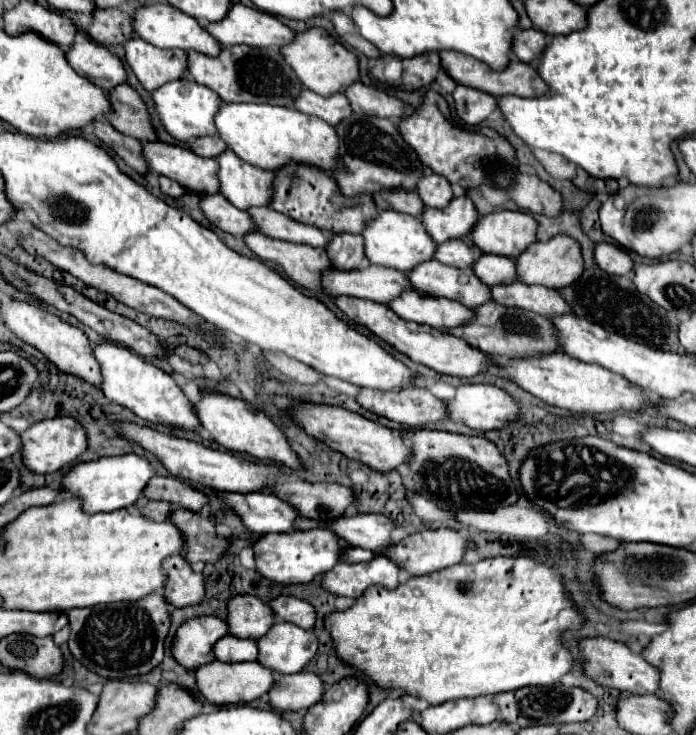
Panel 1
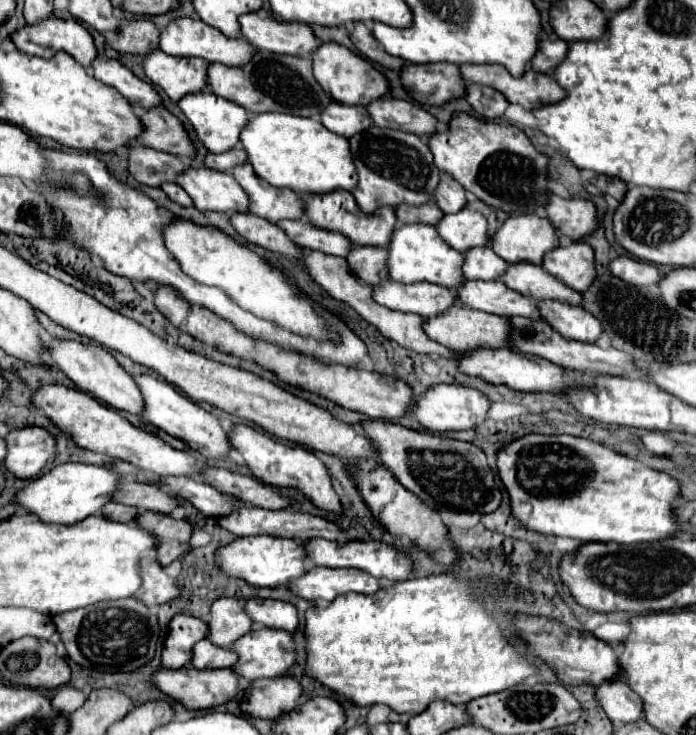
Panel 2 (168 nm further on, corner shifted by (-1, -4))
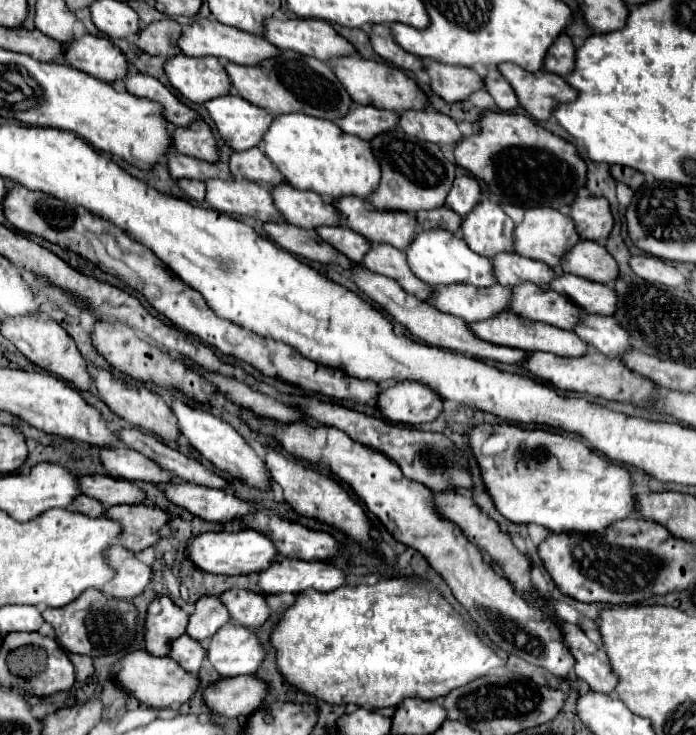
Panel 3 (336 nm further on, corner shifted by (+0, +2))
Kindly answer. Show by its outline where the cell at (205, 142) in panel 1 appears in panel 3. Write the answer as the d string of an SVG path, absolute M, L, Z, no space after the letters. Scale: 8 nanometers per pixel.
M259 148L233 152L229 158L229 170L233 172L235 178L251 178L267 186L269 184L277 186L285 182L281 172L271 164L271 160Z

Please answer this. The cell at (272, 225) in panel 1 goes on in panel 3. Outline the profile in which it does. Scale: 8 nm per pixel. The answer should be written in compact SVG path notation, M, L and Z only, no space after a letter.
M319 226L315 230L321 236L321 240L329 242L337 252L347 256L355 264L359 264L363 254L371 248L371 244L361 234L357 234L345 226Z

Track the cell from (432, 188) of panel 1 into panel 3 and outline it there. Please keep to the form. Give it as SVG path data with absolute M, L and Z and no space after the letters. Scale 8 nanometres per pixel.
M457 172L453 188L447 194L447 206L451 210L455 210L459 216L471 212L471 208L479 202L481 198L481 188L477 184L477 180L469 174L461 174Z

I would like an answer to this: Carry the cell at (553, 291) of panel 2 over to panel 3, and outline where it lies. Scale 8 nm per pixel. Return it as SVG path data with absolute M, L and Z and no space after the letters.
M559 272L551 282L549 288L571 298L579 308L587 310L589 314L607 314L611 316L615 312L617 296L615 292L597 282L589 282L585 278L577 278L573 274Z

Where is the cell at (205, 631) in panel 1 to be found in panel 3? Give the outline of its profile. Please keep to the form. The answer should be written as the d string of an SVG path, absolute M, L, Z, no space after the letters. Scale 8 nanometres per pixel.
M159 596L157 600L153 600L147 612L147 652L155 656L167 656L171 652L171 642L185 634L187 624L189 614L169 598Z

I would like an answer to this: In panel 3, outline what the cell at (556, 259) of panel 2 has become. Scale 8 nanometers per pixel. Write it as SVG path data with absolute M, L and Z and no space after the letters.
M579 240L569 250L569 254L559 260L559 268L563 272L571 272L599 284L609 284L619 274L613 256L605 250L603 244L597 244L593 240Z

